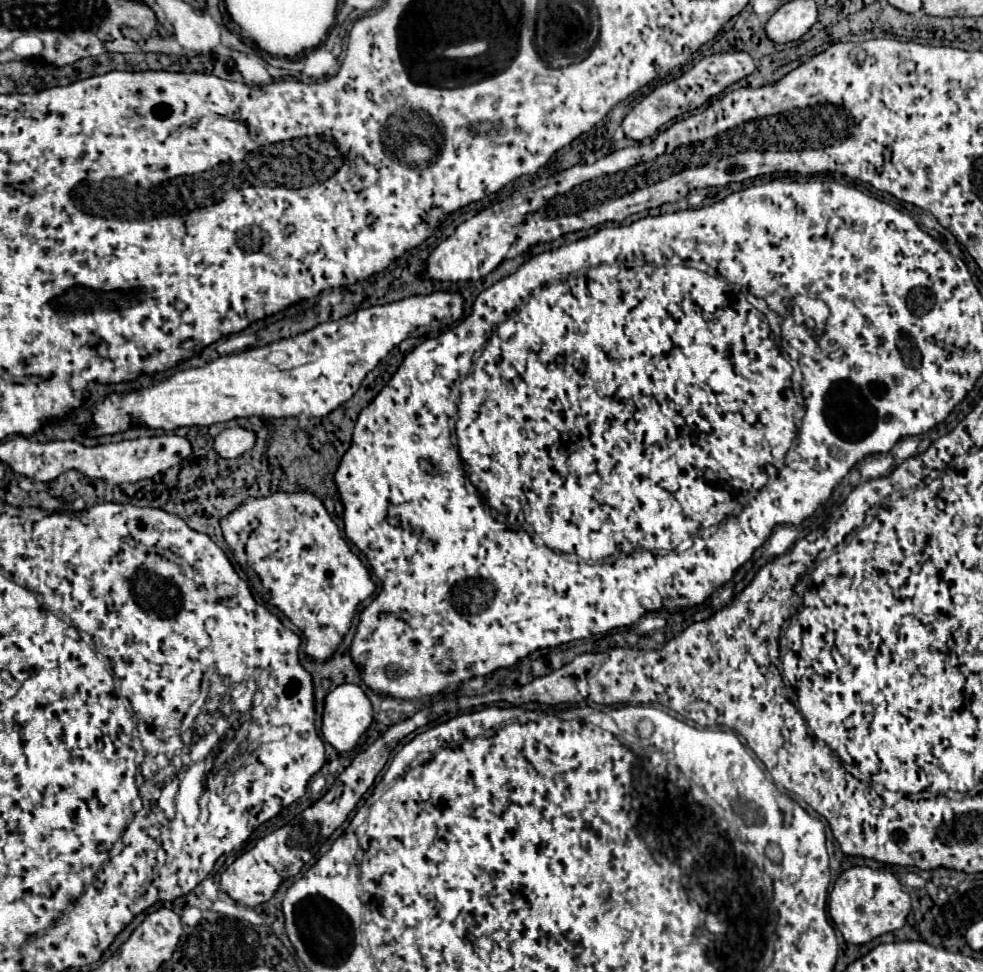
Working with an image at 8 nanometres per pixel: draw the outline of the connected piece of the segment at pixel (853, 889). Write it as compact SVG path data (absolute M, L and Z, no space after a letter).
M870 867L846 869L836 879L828 899L828 911L834 925L838 927L846 943L854 943L854 945L868 943L874 937L900 929L906 923L910 907L912 907L910 895L902 889L900 881L888 871L878 871Z

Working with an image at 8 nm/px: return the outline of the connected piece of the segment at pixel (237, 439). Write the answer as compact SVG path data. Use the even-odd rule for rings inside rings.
M232 427L232 429L224 429L216 437L214 449L218 451L218 455L222 455L226 459L234 459L234 457L240 457L242 453L250 451L254 441L256 441L256 435L252 431L246 431L242 427Z

